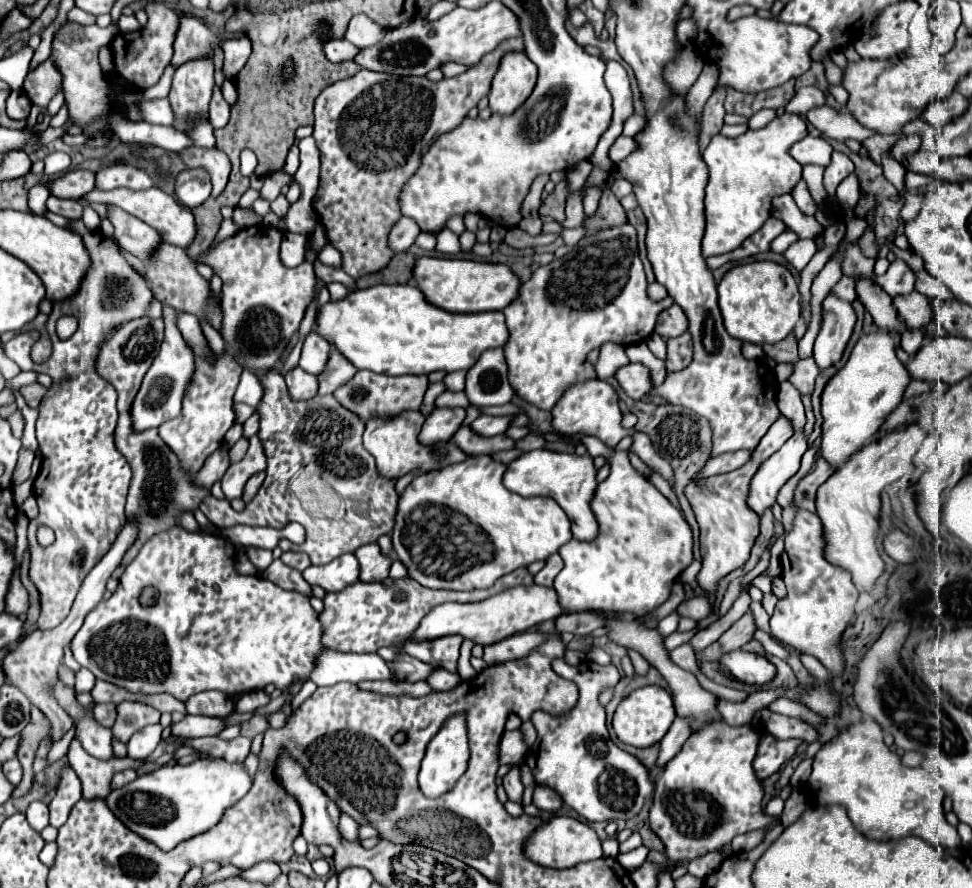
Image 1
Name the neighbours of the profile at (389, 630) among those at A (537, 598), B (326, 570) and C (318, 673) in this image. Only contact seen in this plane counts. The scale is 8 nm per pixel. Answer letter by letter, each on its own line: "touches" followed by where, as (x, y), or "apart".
A: touches (451, 601)
B: touches (342, 589)
C: touches (349, 651)

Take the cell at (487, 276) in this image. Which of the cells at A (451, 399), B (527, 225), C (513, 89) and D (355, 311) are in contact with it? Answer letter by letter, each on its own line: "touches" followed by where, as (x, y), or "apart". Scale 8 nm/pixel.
A: apart
B: apart
C: apart
D: touches (447, 309)

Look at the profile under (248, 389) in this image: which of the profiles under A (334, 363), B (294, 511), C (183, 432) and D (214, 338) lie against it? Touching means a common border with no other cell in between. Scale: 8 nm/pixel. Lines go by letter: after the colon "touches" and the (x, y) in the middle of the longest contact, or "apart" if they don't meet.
A: apart
B: touches (263, 392)
C: touches (237, 386)
D: apart

